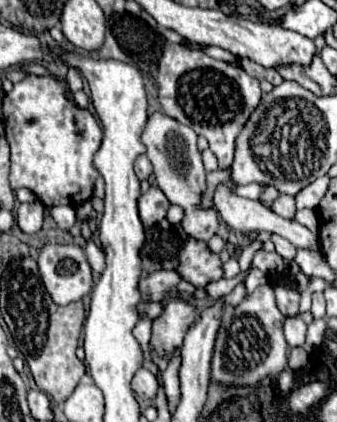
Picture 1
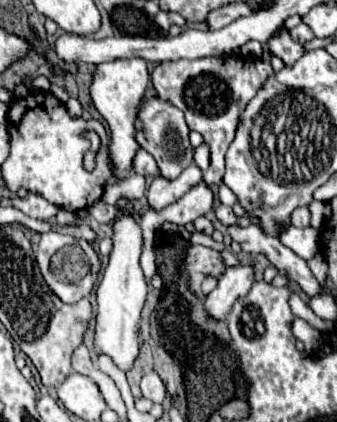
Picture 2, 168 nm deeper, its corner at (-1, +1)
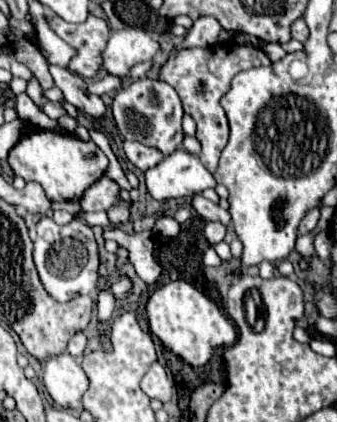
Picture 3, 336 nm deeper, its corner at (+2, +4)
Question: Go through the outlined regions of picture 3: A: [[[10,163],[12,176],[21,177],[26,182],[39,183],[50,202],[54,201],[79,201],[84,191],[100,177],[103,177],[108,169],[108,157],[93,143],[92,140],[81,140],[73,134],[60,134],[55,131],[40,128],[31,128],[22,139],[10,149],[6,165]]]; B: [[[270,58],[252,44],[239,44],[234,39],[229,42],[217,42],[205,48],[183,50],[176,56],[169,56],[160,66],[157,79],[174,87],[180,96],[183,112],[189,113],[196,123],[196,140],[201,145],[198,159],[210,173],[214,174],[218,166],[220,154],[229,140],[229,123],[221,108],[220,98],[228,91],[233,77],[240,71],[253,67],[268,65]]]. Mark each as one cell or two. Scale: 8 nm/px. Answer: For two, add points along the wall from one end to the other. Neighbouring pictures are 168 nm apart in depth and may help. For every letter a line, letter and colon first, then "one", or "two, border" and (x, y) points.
A: one
B: one

